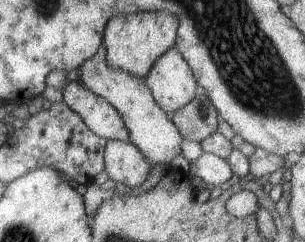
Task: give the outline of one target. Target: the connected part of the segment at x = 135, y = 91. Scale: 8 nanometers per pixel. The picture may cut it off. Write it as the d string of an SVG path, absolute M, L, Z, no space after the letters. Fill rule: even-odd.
M103 42L99 44L97 52L87 60L83 60L78 67L79 76L77 82L87 88L87 91L99 98L103 98L110 106L115 108L119 114L127 132L129 132L129 141L145 156L145 160L151 164L168 164L173 156L180 154L182 137L173 126L173 122L167 118L167 115L155 102L149 92L149 88L144 84L143 79L107 66L105 59L105 48Z

